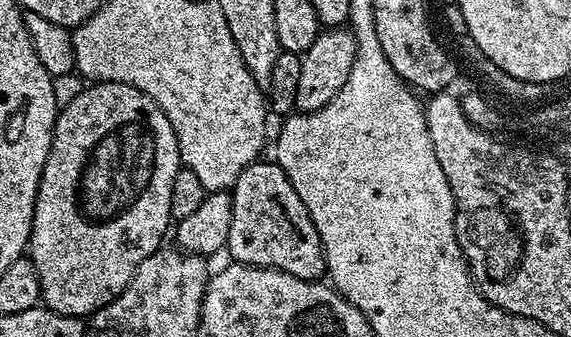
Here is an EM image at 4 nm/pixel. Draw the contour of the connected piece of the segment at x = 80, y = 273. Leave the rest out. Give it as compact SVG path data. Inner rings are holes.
M100 81L88 84L86 87L88 89L81 90L64 109L62 106L55 118L49 159L45 159L45 167L41 171L41 183L35 200L29 242L29 256L31 262L35 264L35 270L39 276L42 304L46 308L52 309L54 313L80 319L94 315L98 309L104 309L110 301L119 297L123 288L129 283L129 279L133 279L139 264L164 244L163 232L166 231L167 225L169 229L172 224L169 211L169 191L173 191L173 175L177 175L177 171L181 167L179 148L177 139L173 135L173 127L169 123L165 111L161 111L161 107L157 107L157 103L153 99L149 99L149 95L137 91L137 87L116 81Z

